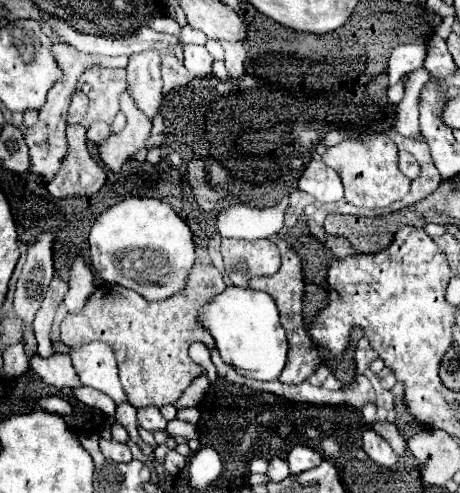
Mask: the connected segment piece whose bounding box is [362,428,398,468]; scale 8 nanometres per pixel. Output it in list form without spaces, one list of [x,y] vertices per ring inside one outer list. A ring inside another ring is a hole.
[[[368,428],[362,434],[362,448],[378,466],[388,466],[390,468],[398,462],[398,456],[392,452],[390,444],[374,428]]]

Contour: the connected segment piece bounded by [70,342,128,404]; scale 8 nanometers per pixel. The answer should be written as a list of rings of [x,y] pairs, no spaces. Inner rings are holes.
[[[92,342],[84,348],[72,348],[72,364],[82,384],[104,390],[116,404],[128,402],[120,383],[113,350],[103,342]]]

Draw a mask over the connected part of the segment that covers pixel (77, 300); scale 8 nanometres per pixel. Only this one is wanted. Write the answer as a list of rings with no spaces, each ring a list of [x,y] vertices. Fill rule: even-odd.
[[[74,258],[68,284],[70,290],[64,298],[64,306],[68,312],[78,312],[84,306],[86,298],[94,292],[94,276],[82,258]]]

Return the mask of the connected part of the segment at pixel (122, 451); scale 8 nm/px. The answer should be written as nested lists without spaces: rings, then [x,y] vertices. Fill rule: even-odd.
[[[100,438],[100,452],[102,452],[108,460],[114,460],[114,462],[130,462],[130,460],[132,460],[130,448],[128,448],[126,444],[116,442],[116,440],[102,440],[102,438]]]

